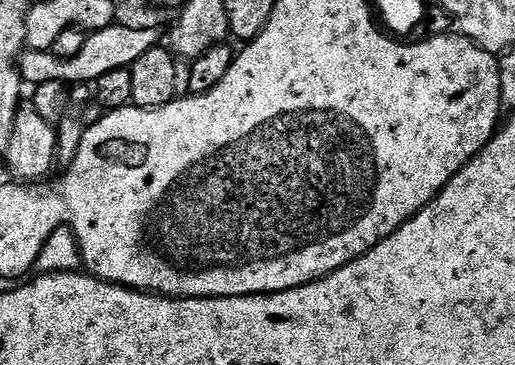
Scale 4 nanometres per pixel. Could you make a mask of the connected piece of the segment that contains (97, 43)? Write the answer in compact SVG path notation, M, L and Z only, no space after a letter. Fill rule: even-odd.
M113 24L109 28L92 30L87 34L85 45L79 49L77 56L61 58L45 50L24 49L19 55L19 75L23 77L28 87L34 88L50 82L62 82L68 87L93 84L105 76L105 72L126 70L134 62L141 60L145 52L160 45L161 39L153 27L147 26L142 30L139 26L119 26Z

